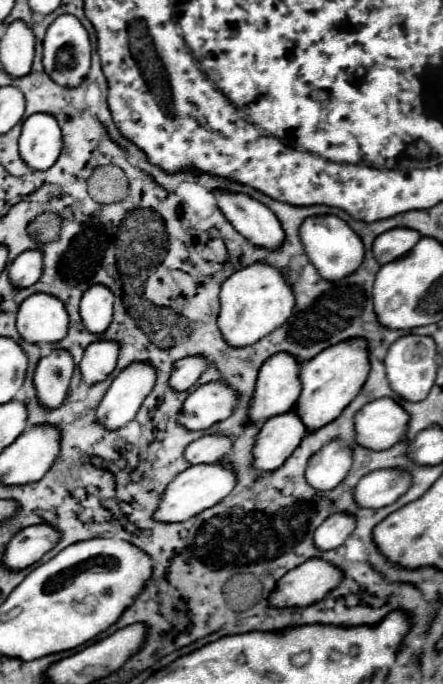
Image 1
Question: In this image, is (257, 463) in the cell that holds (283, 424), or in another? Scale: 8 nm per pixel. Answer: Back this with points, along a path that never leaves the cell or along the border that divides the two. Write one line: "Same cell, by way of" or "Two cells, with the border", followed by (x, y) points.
Same cell, by way of (269, 445)

